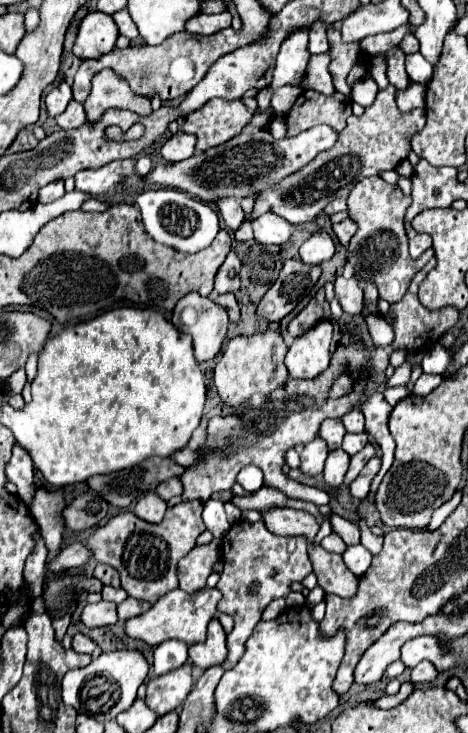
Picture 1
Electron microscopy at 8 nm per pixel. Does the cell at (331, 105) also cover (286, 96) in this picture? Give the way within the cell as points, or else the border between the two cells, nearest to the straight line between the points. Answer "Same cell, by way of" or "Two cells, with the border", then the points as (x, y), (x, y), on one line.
Two cells, with the border (285, 116), (292, 110), (294, 102), (303, 92), (303, 89)

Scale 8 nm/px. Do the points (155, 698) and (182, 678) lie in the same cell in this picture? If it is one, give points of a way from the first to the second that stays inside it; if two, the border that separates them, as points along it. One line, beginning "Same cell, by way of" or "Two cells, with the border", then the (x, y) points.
Same cell, by way of (175, 693)

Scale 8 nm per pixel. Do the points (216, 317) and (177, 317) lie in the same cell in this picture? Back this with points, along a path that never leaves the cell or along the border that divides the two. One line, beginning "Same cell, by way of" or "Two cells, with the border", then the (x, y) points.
Same cell, by way of (198, 326), (181, 326)

